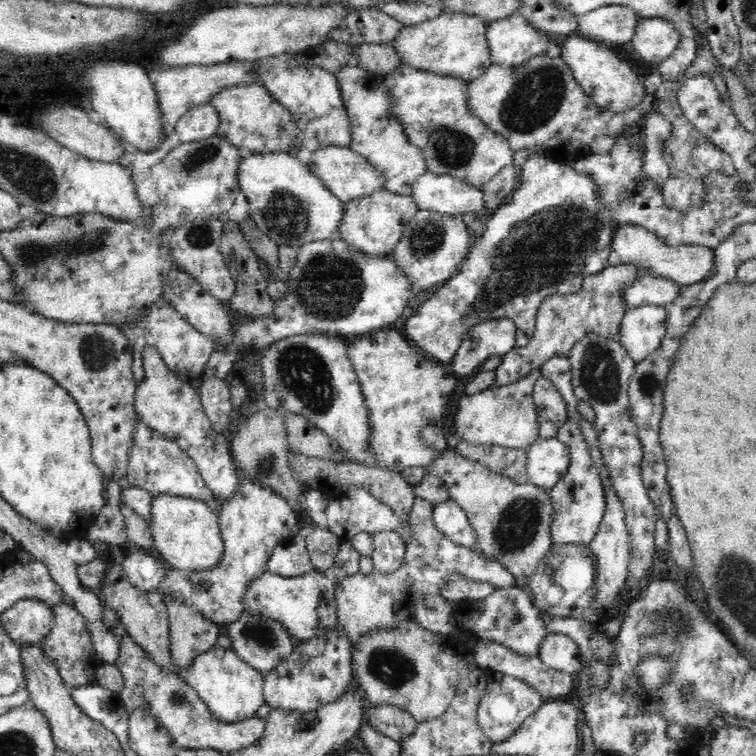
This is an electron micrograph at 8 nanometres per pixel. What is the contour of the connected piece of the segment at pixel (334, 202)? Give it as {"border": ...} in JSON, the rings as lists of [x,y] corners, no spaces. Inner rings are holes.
{"border":[[[288,150],[243,152],[236,169],[235,181],[238,183],[239,192],[249,202],[250,216],[258,223],[260,230],[276,240],[279,245],[289,244],[297,247],[302,242],[337,237],[336,230],[344,206],[324,188],[324,185],[295,156],[295,153]]]}

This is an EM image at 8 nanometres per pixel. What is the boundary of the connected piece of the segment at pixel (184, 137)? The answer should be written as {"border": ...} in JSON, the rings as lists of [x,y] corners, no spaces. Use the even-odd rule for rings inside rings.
{"border":[[[208,102],[187,110],[177,122],[174,133],[179,142],[186,144],[201,138],[210,138],[215,135],[219,127],[218,117],[214,107]]]}

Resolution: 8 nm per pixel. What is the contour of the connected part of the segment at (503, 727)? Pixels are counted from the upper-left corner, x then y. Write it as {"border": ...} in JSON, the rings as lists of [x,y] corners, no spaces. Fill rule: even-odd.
{"border":[[[492,670],[488,674],[486,694],[482,697],[477,710],[477,720],[490,741],[493,743],[504,742],[514,735],[514,732],[529,717],[534,716],[545,702],[542,693],[529,683],[522,682],[522,679],[516,678],[513,674]]]}

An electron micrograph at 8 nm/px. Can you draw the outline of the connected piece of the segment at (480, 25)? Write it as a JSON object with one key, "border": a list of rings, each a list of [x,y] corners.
{"border":[[[440,14],[415,25],[402,24],[390,44],[400,65],[469,83],[480,78],[492,64],[483,36],[486,24],[481,18],[467,14]]]}

